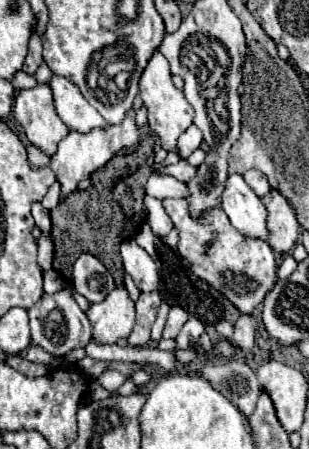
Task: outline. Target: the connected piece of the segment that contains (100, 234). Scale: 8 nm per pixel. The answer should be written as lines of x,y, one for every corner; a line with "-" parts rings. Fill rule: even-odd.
148,136
142,140
140,148
132,154
126,156
114,156
104,168
94,172
94,186
88,190
76,190
72,192
64,204
58,204
52,212
52,240
54,240
54,264
52,268
58,272
58,276
70,284
72,278
72,264
78,254
88,252
94,254
116,278
116,284
124,286
124,272
122,272
122,262
120,262
120,244
124,240
124,230
126,230
126,214
120,208
116,200
112,200
112,184
124,180
132,172
138,170
138,162
146,162
148,156
152,154
154,148
154,136

